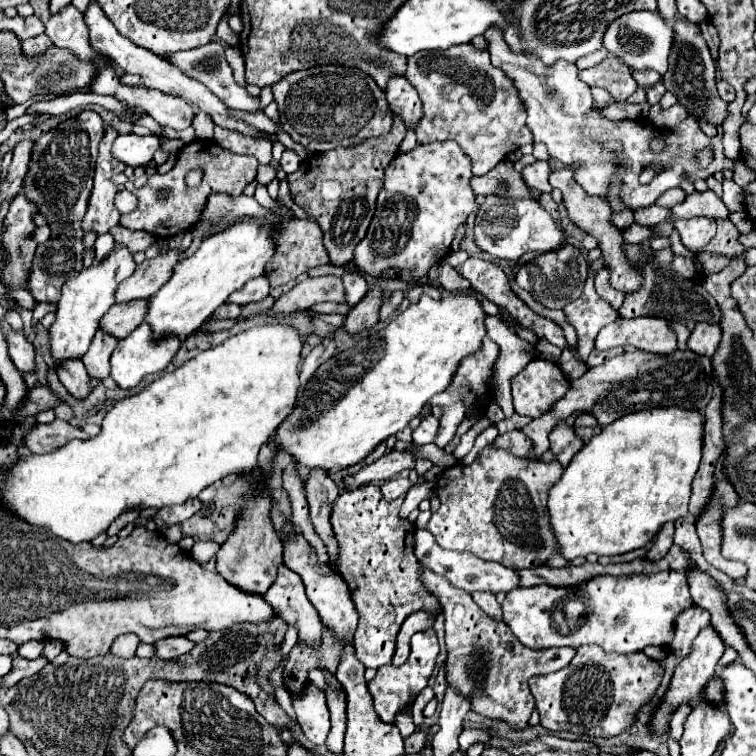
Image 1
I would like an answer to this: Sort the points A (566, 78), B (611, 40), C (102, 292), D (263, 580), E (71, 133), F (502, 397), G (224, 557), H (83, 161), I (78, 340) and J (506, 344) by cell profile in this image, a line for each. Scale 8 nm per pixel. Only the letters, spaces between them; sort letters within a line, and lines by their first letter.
A
B
C I
D G
E H
F J

